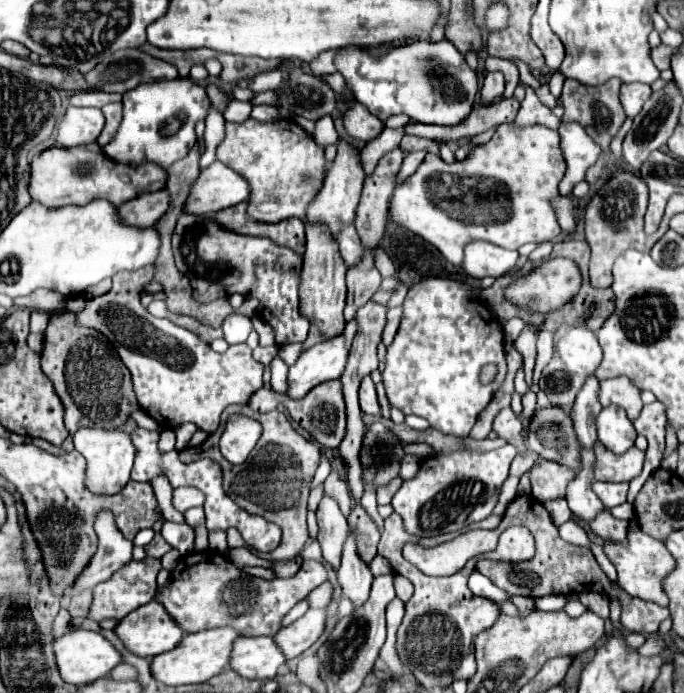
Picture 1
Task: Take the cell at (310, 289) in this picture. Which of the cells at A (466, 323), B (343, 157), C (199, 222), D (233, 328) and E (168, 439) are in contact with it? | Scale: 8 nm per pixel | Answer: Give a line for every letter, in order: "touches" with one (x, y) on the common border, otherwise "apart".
A: apart
B: touches (322, 224)
C: touches (298, 302)
D: apart
E: apart

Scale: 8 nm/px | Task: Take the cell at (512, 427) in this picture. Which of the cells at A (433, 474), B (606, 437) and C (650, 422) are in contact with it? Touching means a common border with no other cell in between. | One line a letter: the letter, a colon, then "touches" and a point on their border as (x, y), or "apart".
A: touches (513, 447)
B: apart
C: apart

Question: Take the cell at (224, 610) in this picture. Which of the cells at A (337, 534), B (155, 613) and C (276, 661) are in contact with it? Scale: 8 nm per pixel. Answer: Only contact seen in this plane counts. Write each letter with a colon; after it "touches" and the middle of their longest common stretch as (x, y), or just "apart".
A: touches (325, 562)
B: touches (170, 615)
C: touches (257, 635)

